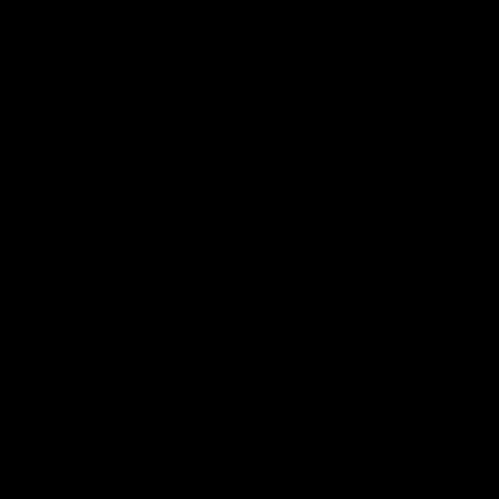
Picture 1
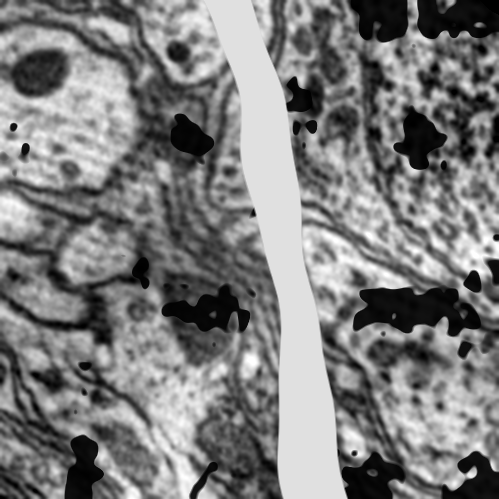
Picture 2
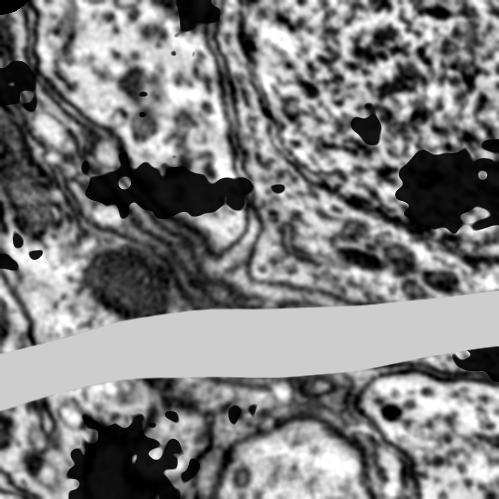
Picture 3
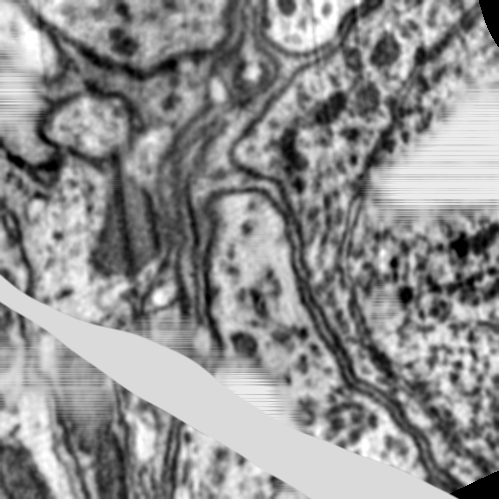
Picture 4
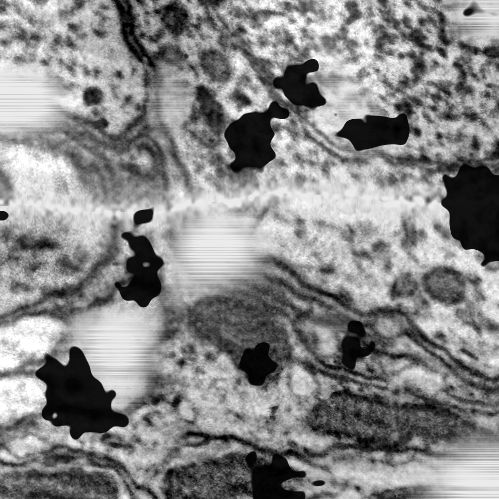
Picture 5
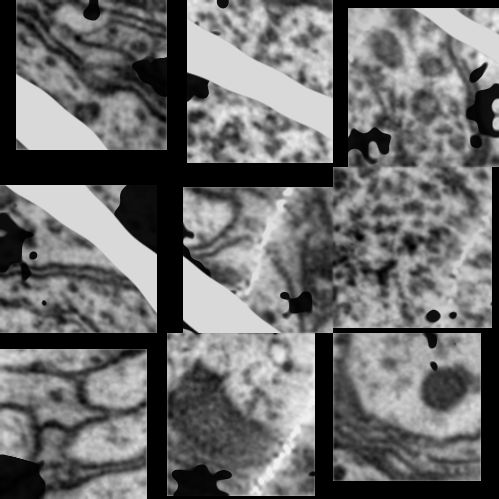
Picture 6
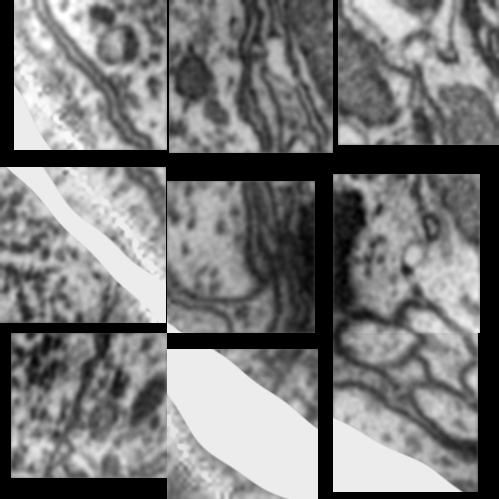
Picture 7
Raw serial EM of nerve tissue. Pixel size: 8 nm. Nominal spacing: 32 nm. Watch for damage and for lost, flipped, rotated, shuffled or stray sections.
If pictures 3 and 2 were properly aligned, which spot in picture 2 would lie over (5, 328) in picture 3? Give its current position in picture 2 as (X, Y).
(114, 421)

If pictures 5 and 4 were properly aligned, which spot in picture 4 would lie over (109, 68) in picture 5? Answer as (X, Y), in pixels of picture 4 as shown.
(317, 10)

